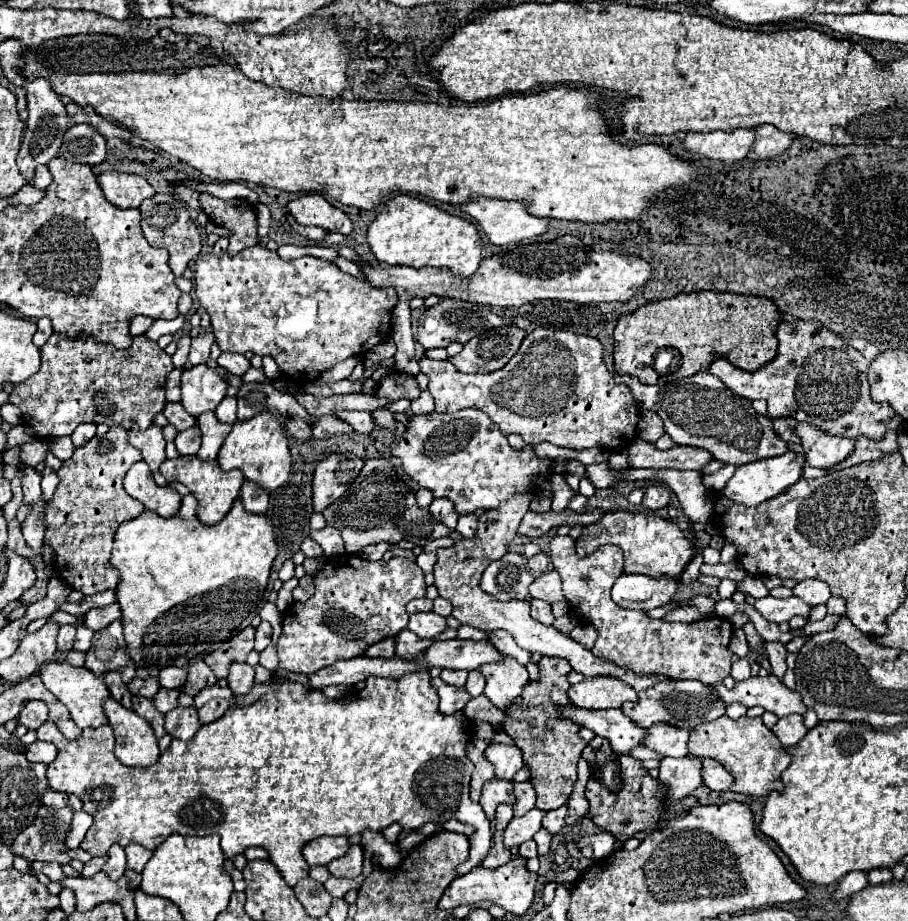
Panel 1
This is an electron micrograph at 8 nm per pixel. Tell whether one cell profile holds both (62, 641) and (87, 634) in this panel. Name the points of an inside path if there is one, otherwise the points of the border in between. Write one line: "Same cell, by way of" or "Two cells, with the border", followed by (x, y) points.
Two cells, with the border (72, 649), (77, 634), (76, 625)

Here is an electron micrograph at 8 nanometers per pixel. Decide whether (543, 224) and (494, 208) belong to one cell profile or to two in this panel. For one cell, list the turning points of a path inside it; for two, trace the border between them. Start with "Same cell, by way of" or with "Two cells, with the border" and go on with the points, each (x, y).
Same cell, by way of (519, 219)

